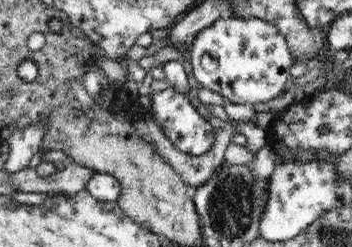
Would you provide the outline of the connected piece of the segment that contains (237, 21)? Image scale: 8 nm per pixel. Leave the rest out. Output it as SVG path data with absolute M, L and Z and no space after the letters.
M229 16L205 27L190 51L193 75L205 89L222 95L234 104L267 103L277 97L290 77L290 48L275 25L261 19Z

